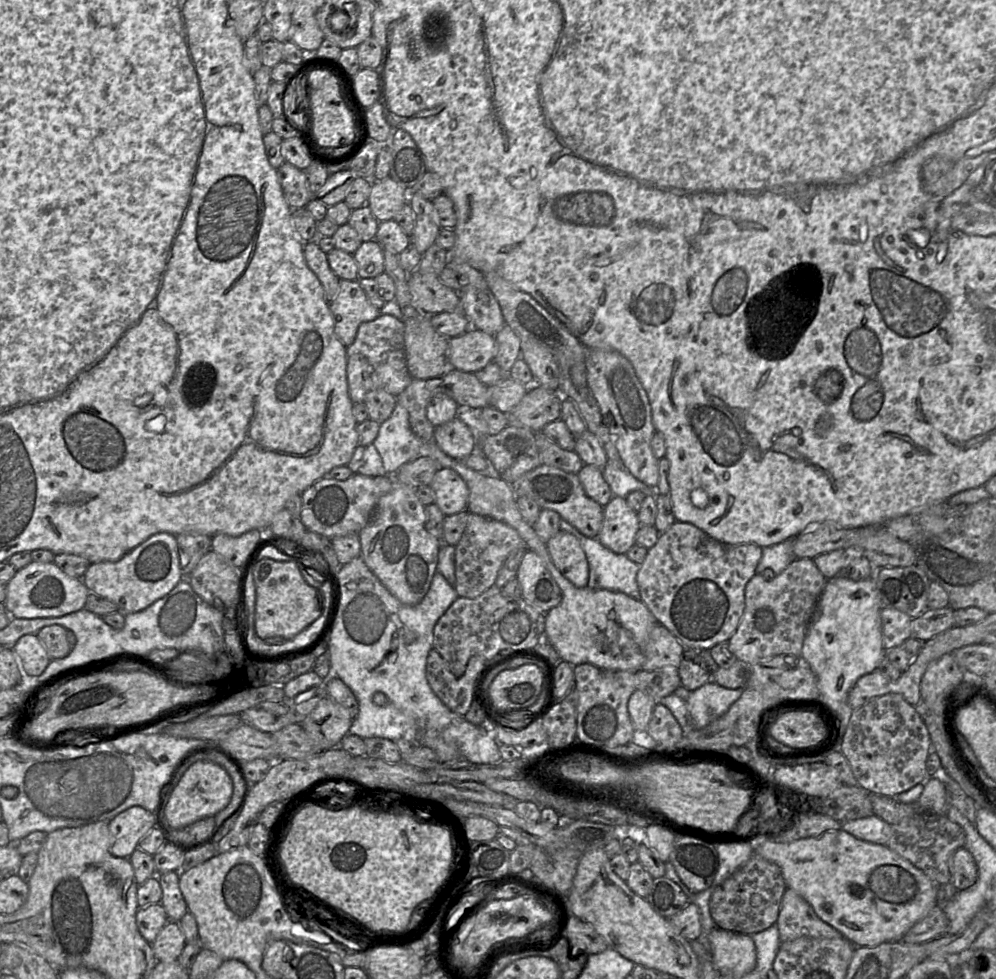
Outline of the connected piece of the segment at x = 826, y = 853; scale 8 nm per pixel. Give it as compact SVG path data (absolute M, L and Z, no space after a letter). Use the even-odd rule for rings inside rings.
M843 829L826 831L817 837L789 843L768 839L753 844L755 855L775 863L781 869L787 888L802 896L824 922L832 926L856 947L875 947L899 941L918 921L938 905L938 885L908 860L887 845L870 843Z

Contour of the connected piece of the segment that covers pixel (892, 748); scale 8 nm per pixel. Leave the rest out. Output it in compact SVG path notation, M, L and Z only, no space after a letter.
M898 693L874 697L864 705L852 711L847 728L843 732L839 750L848 760L858 785L871 793L895 797L929 778L926 761L932 749L932 743L922 716L915 706L909 704Z

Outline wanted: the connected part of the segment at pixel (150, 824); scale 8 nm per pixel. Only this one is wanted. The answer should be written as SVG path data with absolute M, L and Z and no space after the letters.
M132 806L116 815L109 823L110 853L127 858L138 848L140 841L157 826L157 816L140 806Z

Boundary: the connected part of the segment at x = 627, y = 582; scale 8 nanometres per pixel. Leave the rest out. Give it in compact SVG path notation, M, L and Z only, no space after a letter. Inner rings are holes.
M564 519L560 521L560 530L571 533L580 542L589 565L589 588L622 592L641 600L637 583L639 564L631 561L626 554L609 550L598 539L586 537Z

